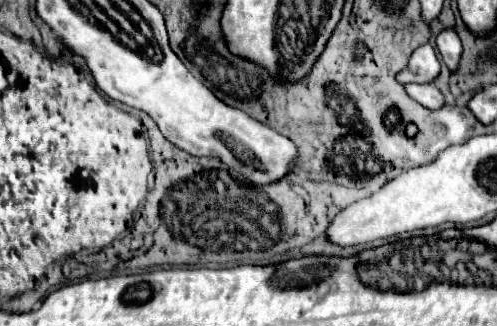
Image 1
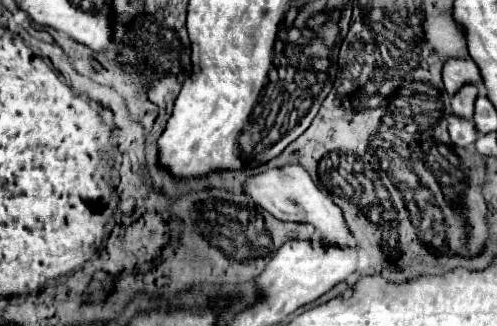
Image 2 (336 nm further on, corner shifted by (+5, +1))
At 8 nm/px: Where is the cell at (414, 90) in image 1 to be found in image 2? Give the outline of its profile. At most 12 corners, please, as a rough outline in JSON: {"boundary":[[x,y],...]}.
{"boundary":[[450,115],[452,143],[468,149],[478,139],[472,121]]}

